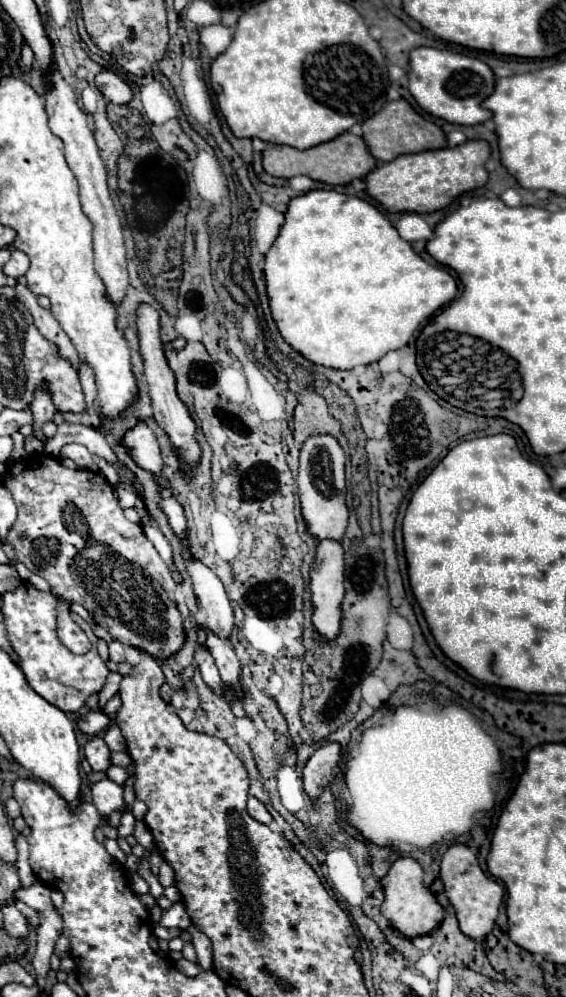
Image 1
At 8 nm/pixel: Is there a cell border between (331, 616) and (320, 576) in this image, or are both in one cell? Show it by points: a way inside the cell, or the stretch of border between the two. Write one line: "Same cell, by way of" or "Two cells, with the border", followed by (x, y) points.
Same cell, by way of (329, 596)

